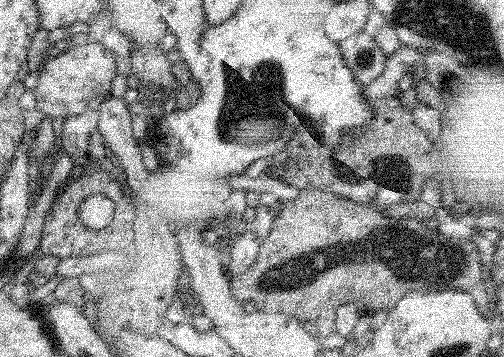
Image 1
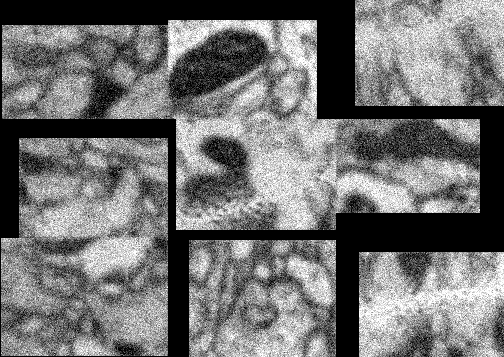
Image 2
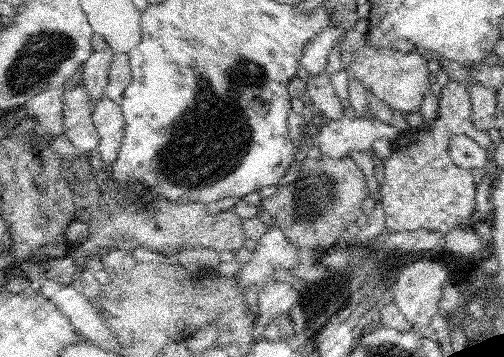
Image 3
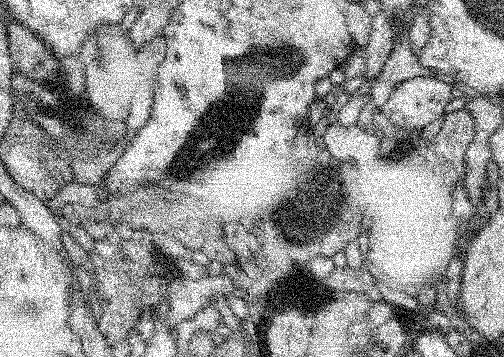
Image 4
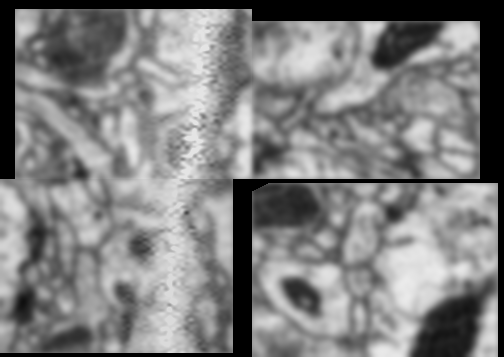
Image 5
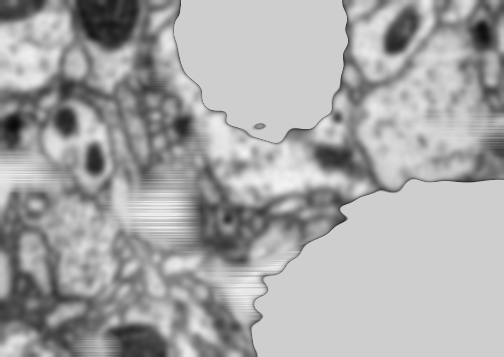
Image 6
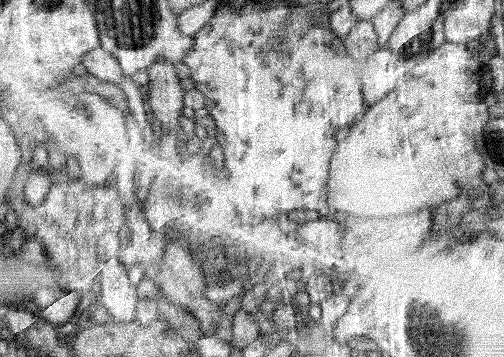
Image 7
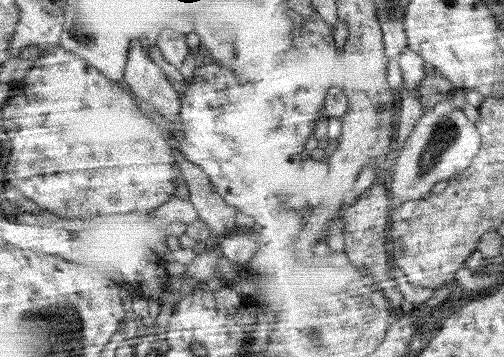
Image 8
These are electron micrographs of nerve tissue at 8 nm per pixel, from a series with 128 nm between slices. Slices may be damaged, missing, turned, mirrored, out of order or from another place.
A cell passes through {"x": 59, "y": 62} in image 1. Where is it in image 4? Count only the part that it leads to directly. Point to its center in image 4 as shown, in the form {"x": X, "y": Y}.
{"x": 419, "y": 101}

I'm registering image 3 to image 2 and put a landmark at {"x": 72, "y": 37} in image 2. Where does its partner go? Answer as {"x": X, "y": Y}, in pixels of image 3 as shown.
{"x": 412, "y": 229}

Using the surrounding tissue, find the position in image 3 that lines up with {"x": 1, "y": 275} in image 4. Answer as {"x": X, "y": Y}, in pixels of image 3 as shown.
{"x": 19, "y": 323}

